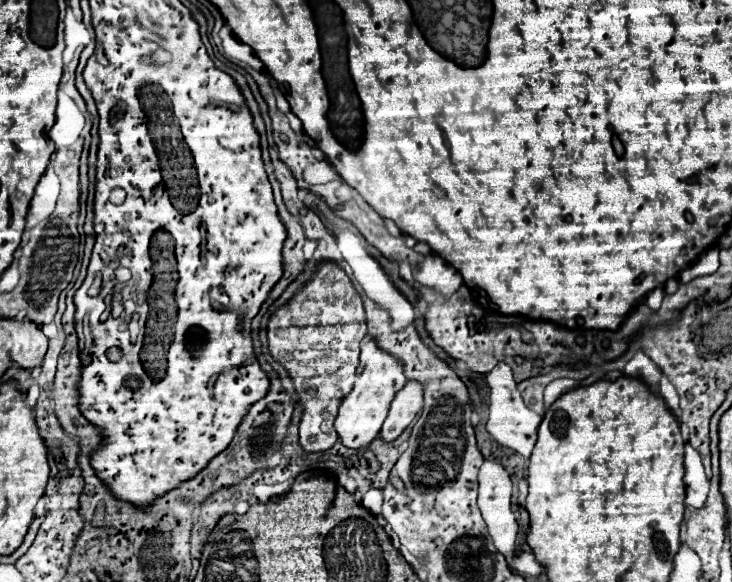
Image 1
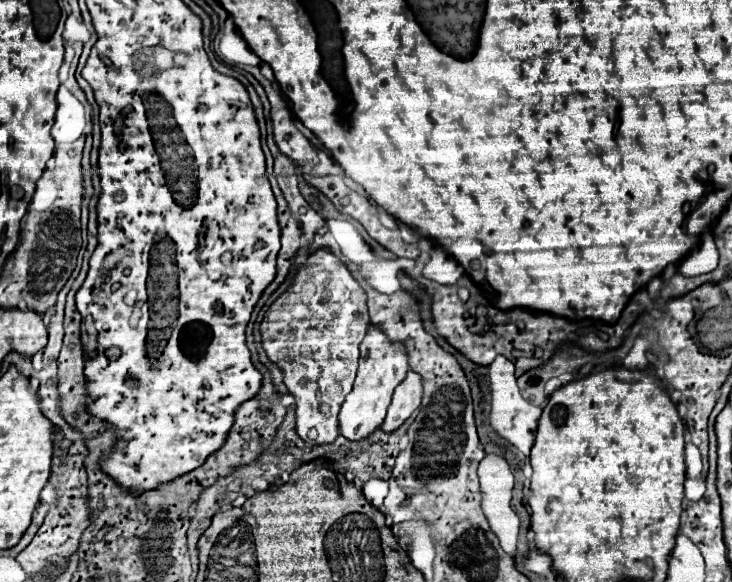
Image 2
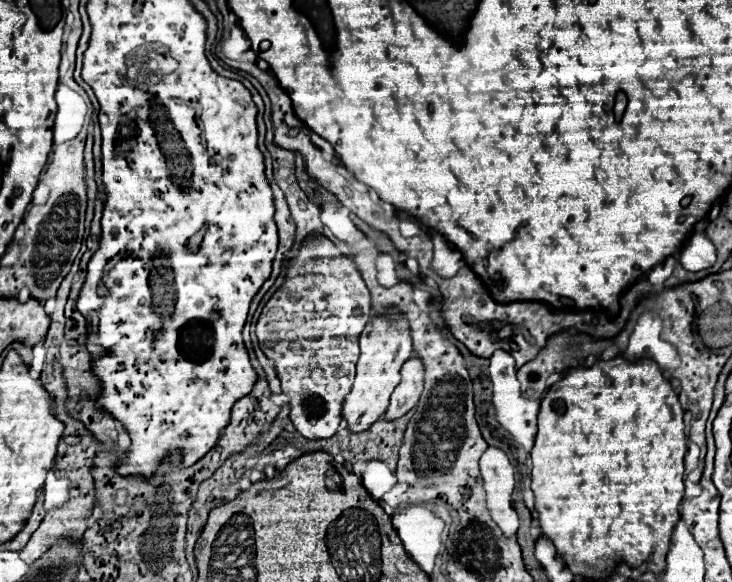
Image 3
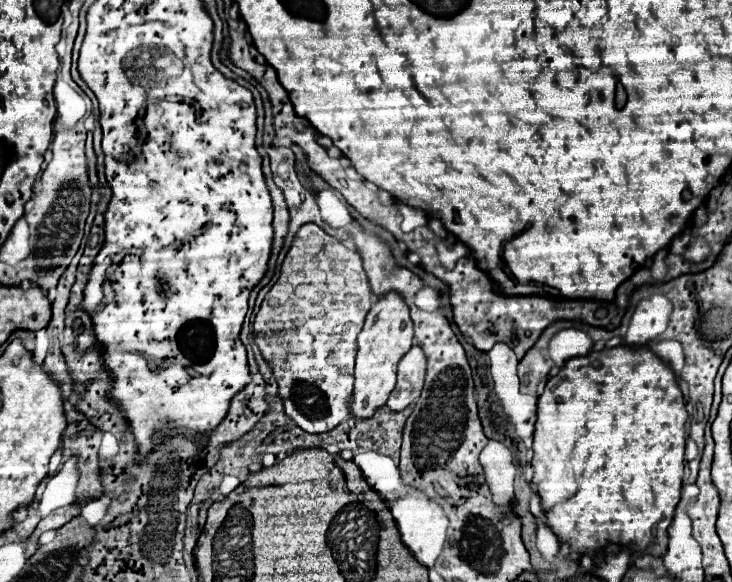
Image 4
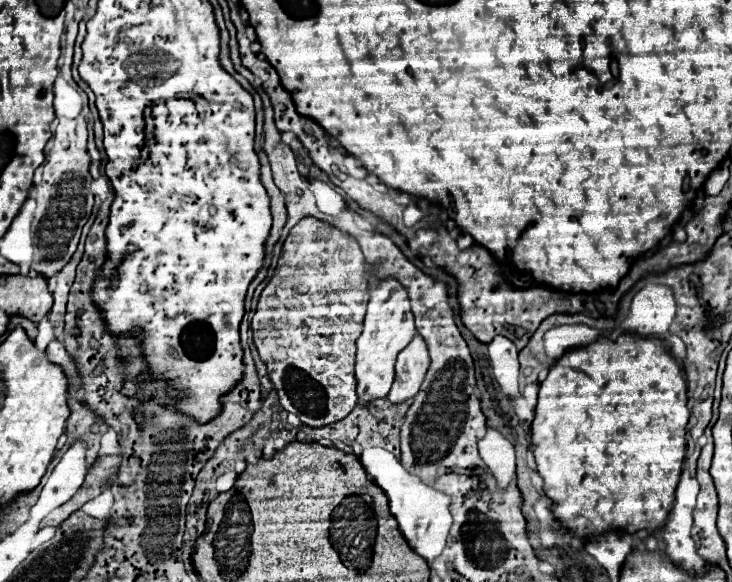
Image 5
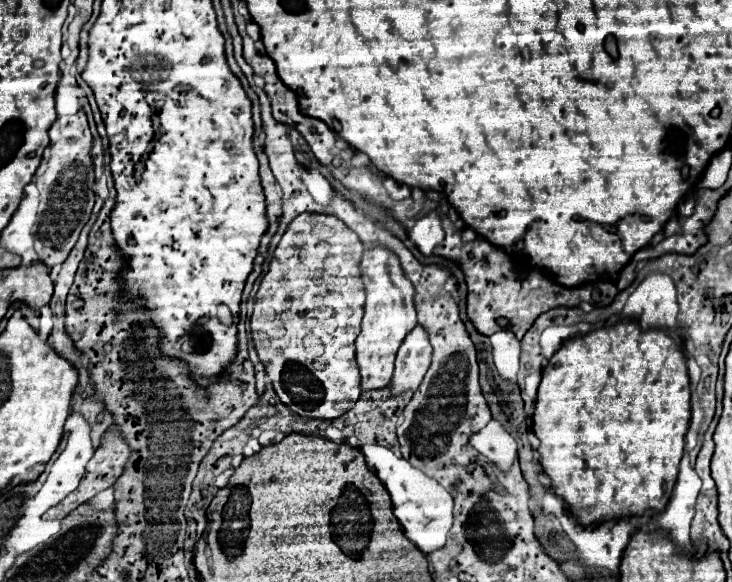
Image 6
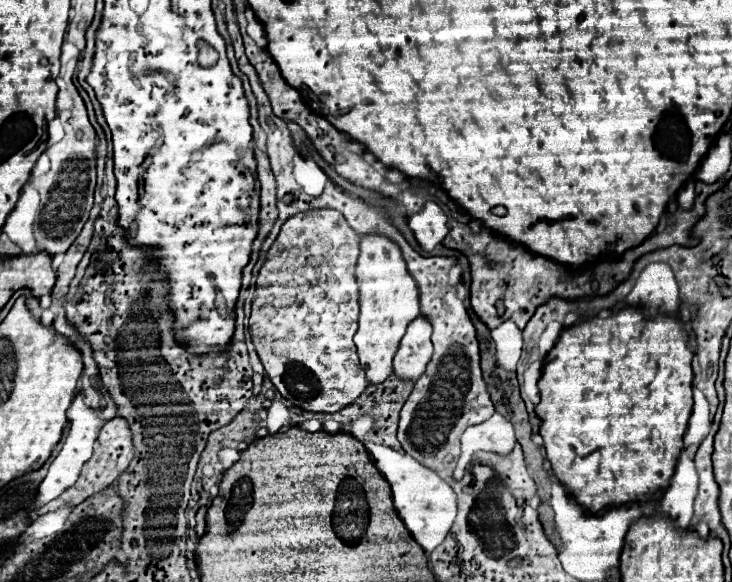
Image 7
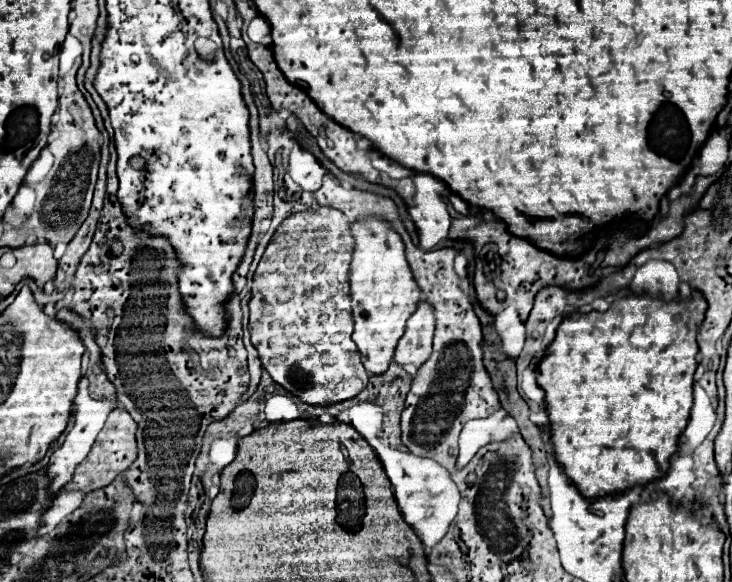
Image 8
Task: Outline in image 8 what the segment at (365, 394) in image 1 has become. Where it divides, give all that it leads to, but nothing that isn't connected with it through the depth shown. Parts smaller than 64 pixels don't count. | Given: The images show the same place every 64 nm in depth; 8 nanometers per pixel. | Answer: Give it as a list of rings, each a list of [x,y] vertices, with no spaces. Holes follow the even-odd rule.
[[[368,218],[360,224],[352,224],[352,236],[356,240],[350,264],[350,292],[356,322],[352,340],[358,346],[366,372],[370,376],[380,376],[388,370],[394,348],[406,330],[406,320],[416,312],[422,292],[406,262],[402,238],[396,236],[384,220]]]

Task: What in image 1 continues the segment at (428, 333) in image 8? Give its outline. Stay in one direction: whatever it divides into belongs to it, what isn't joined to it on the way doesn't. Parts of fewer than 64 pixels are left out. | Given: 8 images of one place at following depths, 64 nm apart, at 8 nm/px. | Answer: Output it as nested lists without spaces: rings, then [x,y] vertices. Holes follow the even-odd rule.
[[[408,382],[404,386],[404,390],[400,390],[396,394],[396,400],[392,402],[390,414],[382,426],[380,438],[384,442],[396,440],[410,426],[410,422],[416,418],[416,414],[420,410],[422,410],[422,388],[420,388],[420,384]]]

